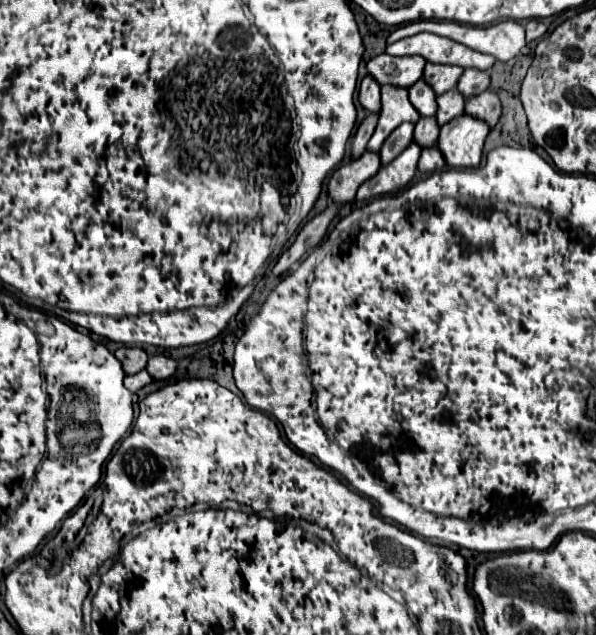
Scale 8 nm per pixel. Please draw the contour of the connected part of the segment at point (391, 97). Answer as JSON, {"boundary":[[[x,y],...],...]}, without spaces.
{"boundary":[[[382,85],[382,109],[378,127],[368,141],[368,149],[380,151],[384,139],[402,123],[410,121],[416,123],[420,119],[420,113],[414,109],[414,105],[408,99],[408,89],[394,87],[394,85]]]}

